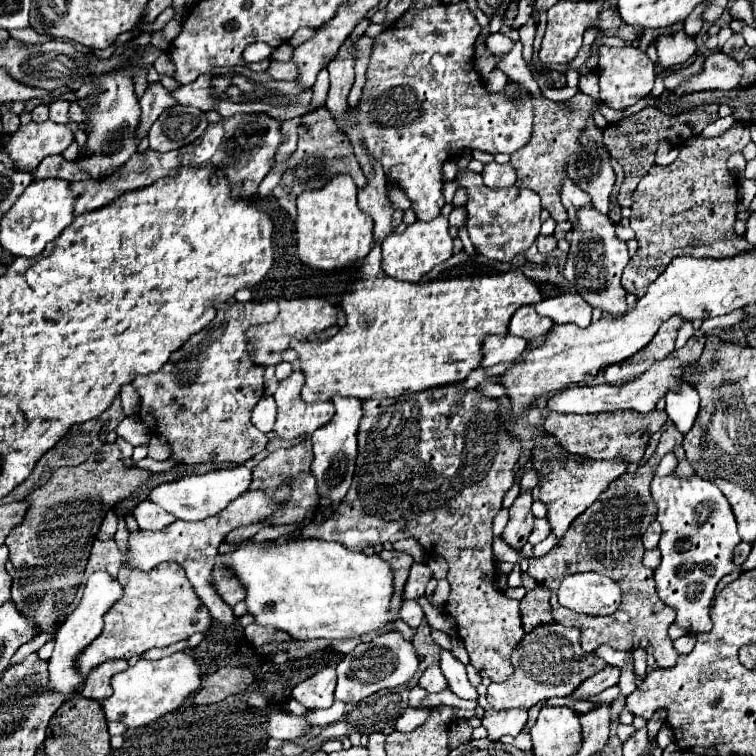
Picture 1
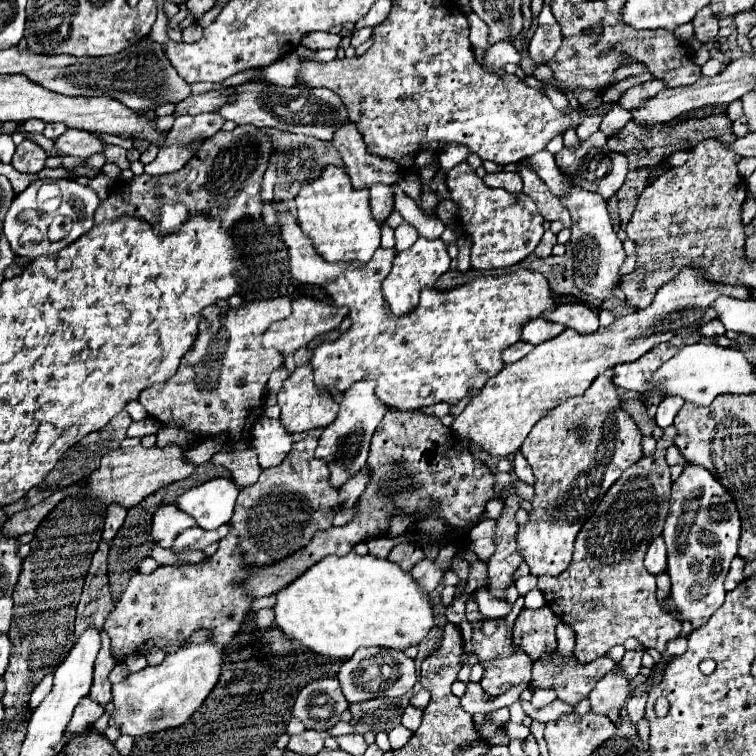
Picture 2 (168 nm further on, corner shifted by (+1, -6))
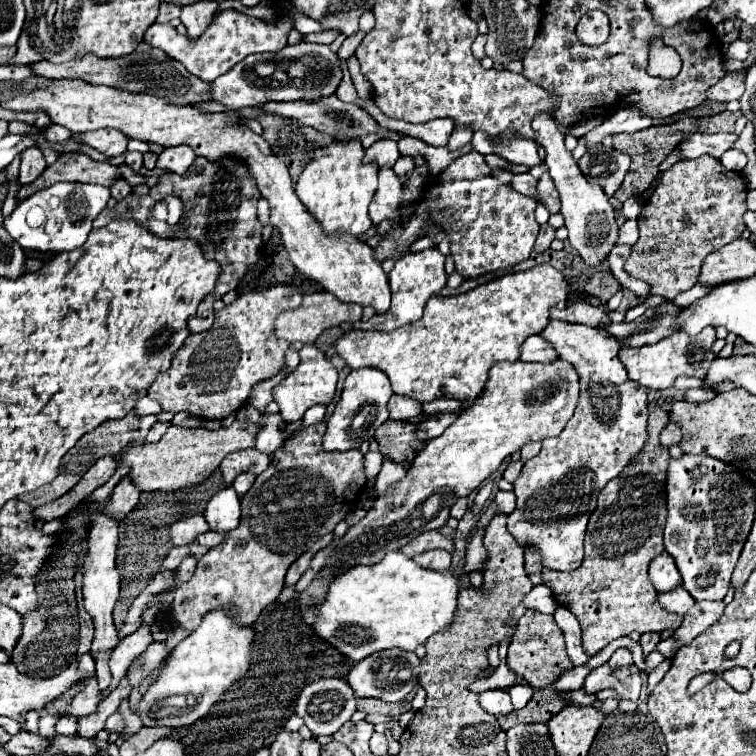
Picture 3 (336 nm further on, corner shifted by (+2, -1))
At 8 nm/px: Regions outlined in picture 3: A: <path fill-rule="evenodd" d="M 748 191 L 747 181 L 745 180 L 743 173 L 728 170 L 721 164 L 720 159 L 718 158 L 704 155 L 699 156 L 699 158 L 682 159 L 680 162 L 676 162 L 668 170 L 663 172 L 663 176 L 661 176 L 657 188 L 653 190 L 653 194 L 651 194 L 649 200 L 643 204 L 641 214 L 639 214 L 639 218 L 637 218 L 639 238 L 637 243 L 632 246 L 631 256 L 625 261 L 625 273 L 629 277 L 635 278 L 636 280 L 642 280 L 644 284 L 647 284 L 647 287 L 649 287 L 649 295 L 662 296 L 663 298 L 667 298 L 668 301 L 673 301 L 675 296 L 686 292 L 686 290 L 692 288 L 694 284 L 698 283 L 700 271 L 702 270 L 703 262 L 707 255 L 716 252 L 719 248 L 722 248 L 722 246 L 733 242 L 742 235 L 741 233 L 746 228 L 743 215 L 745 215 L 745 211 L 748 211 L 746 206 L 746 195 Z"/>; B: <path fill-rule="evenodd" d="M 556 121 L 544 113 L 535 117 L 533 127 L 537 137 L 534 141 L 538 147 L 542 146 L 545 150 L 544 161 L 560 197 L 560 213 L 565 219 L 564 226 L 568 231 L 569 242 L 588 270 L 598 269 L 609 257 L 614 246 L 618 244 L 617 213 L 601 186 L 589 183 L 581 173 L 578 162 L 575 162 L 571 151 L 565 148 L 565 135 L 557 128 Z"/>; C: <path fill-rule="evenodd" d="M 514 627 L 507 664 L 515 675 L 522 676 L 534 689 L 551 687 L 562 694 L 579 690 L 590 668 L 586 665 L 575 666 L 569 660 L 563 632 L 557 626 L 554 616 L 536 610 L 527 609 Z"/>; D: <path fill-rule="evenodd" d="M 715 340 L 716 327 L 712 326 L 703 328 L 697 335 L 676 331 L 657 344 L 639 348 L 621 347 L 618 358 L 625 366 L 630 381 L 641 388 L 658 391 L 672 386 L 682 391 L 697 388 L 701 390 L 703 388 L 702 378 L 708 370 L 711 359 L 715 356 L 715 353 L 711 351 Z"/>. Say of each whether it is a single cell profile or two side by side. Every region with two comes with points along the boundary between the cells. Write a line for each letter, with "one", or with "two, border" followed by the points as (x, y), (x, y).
A: one
B: one
C: two, border (572, 667), (566, 669), (550, 686)
D: two, border (701, 379), (684, 373), (672, 382), (673, 386)

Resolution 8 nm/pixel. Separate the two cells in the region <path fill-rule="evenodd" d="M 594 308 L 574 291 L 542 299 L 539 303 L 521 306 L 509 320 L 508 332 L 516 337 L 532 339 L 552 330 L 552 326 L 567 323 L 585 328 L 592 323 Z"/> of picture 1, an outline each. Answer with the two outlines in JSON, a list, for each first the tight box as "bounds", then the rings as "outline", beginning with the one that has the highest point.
[{"bounds":[535,291,594,328],"outline":[[[563,291],[562,293],[542,299],[535,304],[537,314],[549,317],[556,325],[567,323],[585,328],[592,323],[594,308],[574,291]]]},{"bounds":[508,305,554,340],"outline":[[[525,305],[517,309],[515,314],[511,316],[508,332],[511,335],[528,340],[550,332],[552,326],[554,326],[553,320],[549,320],[549,317],[538,315],[535,306]]]}]

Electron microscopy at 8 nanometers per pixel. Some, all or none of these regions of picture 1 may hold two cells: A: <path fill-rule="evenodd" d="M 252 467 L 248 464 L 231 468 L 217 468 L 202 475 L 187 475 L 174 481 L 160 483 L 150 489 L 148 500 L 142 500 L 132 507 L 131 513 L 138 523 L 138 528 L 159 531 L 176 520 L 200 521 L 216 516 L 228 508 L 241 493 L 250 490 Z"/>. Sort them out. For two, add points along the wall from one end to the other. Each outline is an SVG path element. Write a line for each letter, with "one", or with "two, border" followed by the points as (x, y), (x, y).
A: two, border (148, 500), (158, 504), (175, 520)

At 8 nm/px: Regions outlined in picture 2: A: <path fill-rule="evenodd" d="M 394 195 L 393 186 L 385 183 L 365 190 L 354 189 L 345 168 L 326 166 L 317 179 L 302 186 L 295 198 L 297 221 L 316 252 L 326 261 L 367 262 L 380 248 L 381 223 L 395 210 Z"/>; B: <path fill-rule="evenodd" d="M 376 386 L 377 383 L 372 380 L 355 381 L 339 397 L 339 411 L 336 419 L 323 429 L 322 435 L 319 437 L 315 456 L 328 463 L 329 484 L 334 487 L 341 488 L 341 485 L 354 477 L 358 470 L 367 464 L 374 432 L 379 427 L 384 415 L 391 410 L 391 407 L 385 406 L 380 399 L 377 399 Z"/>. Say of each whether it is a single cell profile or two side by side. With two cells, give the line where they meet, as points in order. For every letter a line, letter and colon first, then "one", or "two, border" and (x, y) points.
A: two, border (368, 189), (368, 203), (371, 215), (380, 224)
B: one

